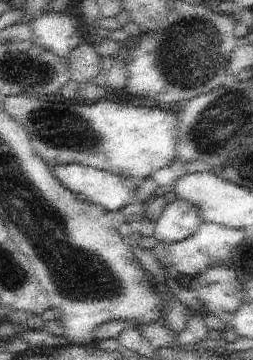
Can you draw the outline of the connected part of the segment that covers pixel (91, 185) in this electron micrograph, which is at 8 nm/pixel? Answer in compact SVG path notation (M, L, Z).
M58 164L52 171L74 195L86 195L89 202L101 205L111 214L135 200L138 183L132 179L82 164Z

